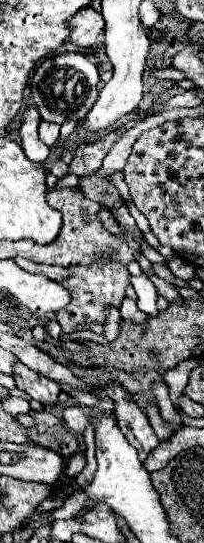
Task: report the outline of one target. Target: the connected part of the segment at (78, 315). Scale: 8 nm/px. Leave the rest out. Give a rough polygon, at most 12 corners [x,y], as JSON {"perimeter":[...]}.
{"perimeter":[[115,260],[67,268],[61,282],[69,308],[57,312],[63,332],[105,320],[119,308],[129,272]]}

